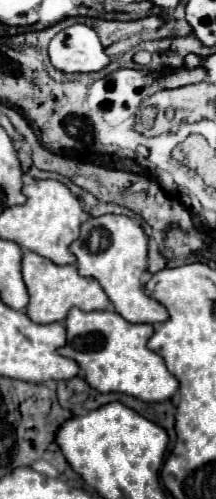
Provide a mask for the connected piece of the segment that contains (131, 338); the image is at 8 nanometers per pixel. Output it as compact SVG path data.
M71 308L65 326L67 344L59 354L73 358L85 372L89 386L97 392L123 392L143 402L163 402L177 392L177 378L169 374L163 358L147 348L147 340L153 336L151 324L131 324L115 310L83 312L79 308Z

